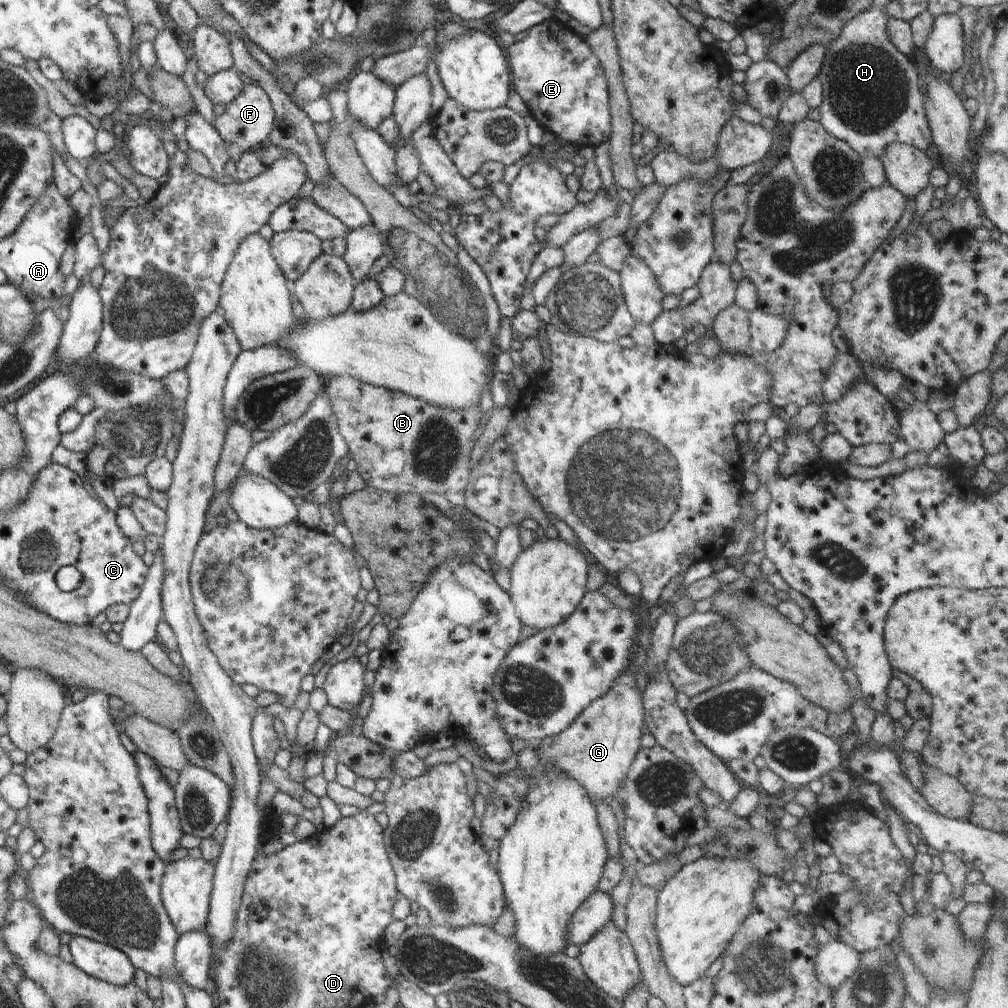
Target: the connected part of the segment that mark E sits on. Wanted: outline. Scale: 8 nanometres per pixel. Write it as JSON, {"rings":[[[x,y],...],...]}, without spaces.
{"rings":[[[552,18],[518,33],[512,45],[504,48],[504,51],[511,70],[511,84],[517,86],[517,93],[529,108],[530,118],[537,120],[543,129],[555,134],[557,140],[576,147],[595,148],[609,139],[612,121],[607,80],[601,62],[587,45],[584,36]]]}

